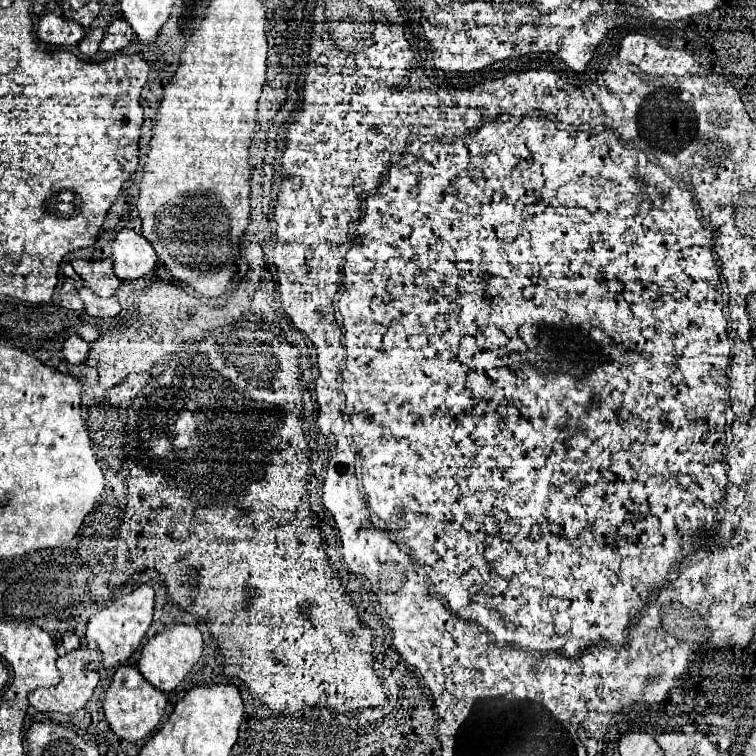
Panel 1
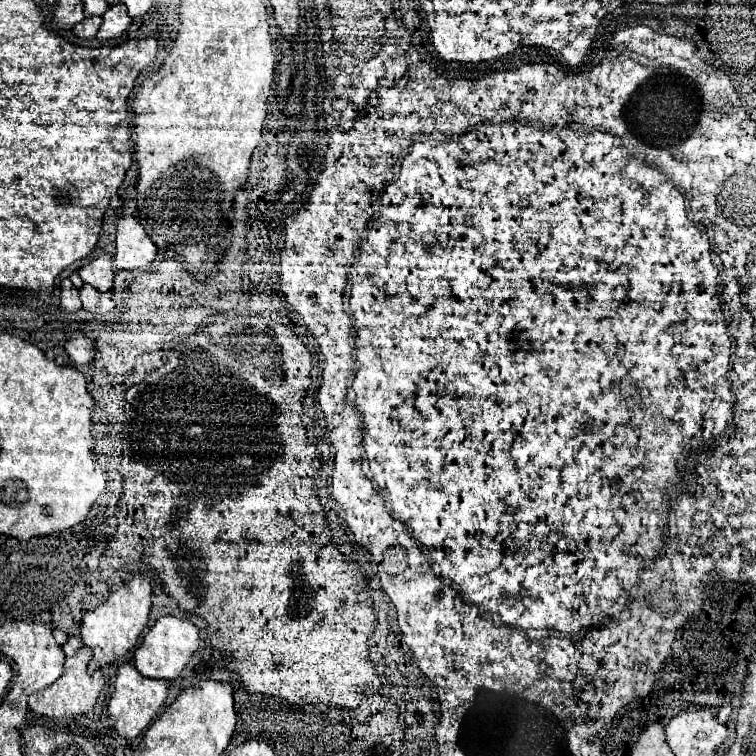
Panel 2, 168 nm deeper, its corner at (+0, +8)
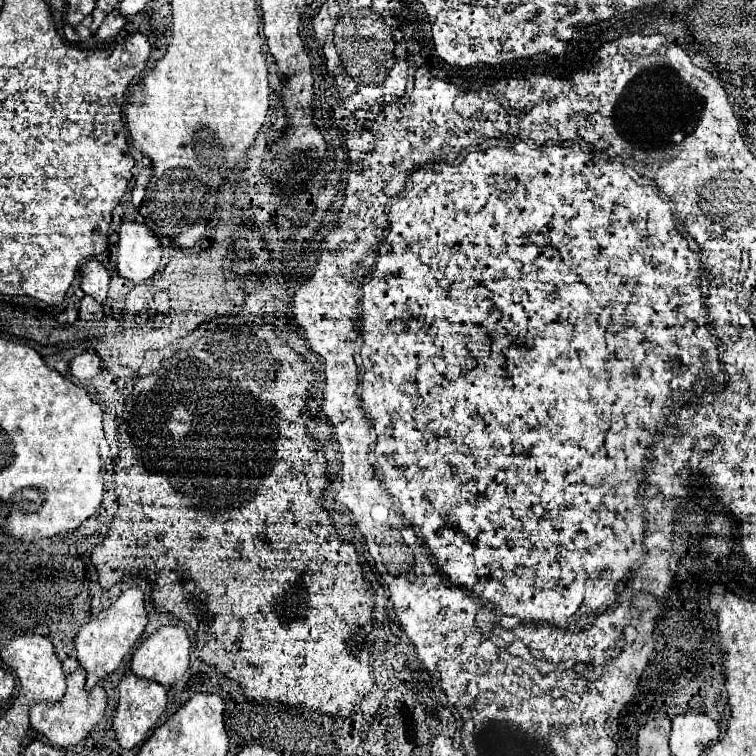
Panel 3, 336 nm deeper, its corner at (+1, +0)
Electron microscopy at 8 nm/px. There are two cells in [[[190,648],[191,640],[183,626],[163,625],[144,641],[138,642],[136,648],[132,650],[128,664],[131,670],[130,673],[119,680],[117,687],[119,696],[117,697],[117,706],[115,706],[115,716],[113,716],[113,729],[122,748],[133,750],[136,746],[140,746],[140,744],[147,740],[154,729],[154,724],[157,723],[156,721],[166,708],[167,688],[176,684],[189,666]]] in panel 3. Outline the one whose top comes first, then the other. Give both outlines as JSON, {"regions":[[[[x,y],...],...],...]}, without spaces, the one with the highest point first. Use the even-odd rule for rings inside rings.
{"regions":[[[[163,625],[144,641],[138,642],[136,648],[132,650],[128,664],[130,672],[140,678],[159,682],[166,688],[172,687],[182,678],[189,666],[190,648],[191,640],[183,626]]],[[[128,673],[119,680],[119,696],[115,716],[113,716],[113,729],[116,732],[118,743],[126,750],[133,750],[147,740],[154,724],[164,712],[167,703],[167,688],[159,682],[140,678],[134,673]]]]}

